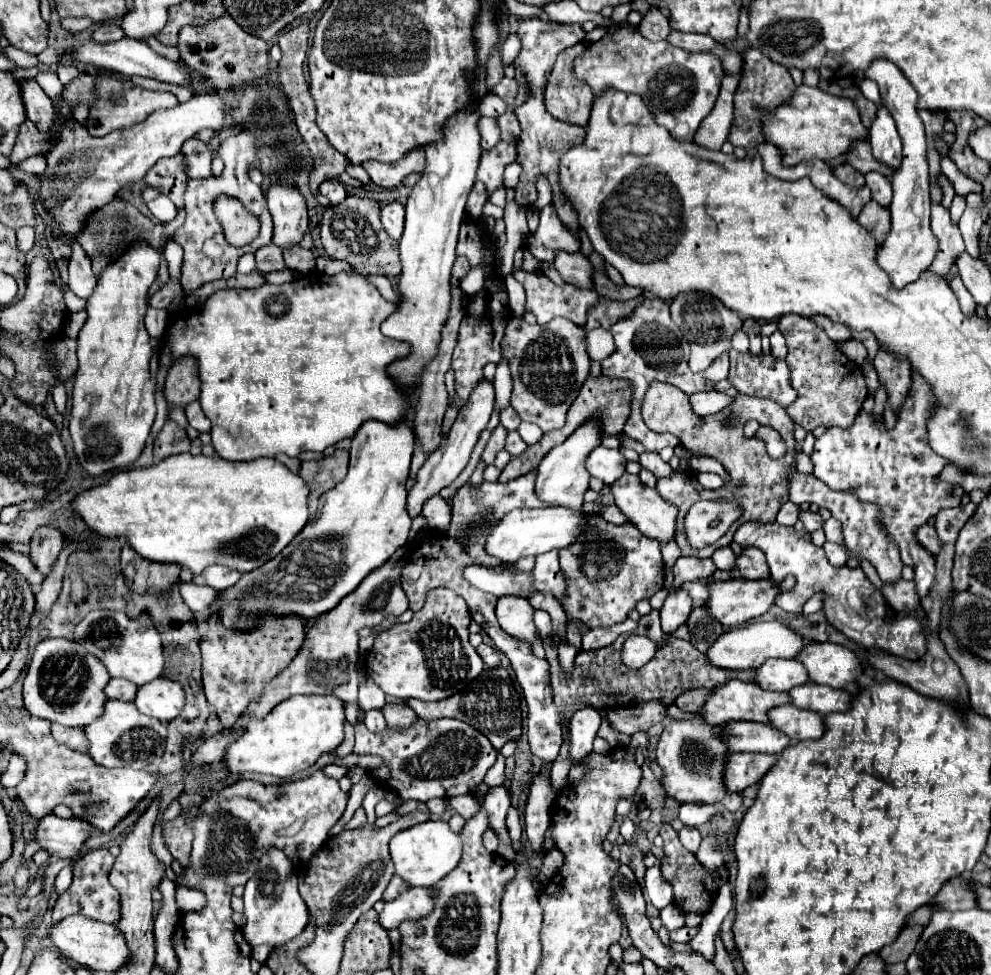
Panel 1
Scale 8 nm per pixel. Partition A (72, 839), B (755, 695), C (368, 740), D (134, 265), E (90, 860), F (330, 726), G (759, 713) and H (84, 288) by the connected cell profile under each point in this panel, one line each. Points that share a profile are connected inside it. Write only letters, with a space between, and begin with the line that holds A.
A
B G
C
D
E
F
H

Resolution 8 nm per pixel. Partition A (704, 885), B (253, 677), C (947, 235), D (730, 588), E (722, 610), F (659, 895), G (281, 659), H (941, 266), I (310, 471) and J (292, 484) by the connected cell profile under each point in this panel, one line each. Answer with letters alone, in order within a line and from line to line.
A
B G
C H
D E
F
I
J

